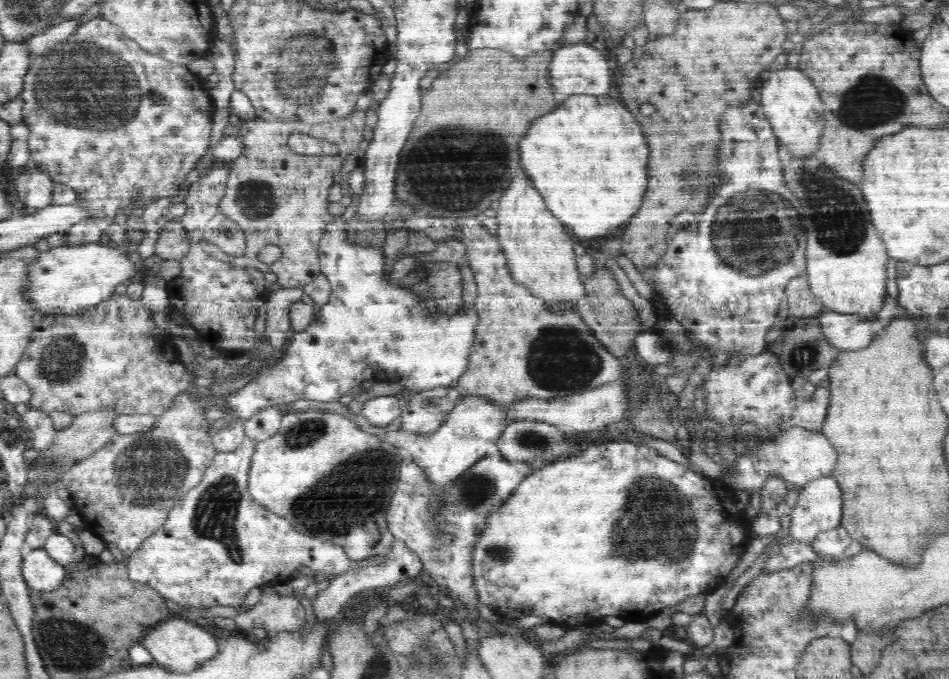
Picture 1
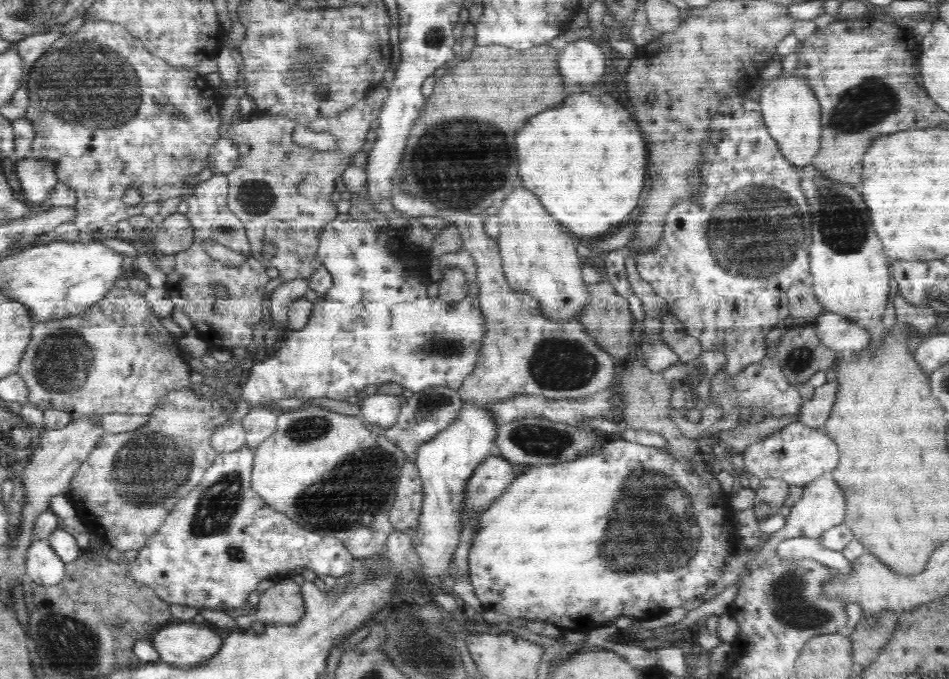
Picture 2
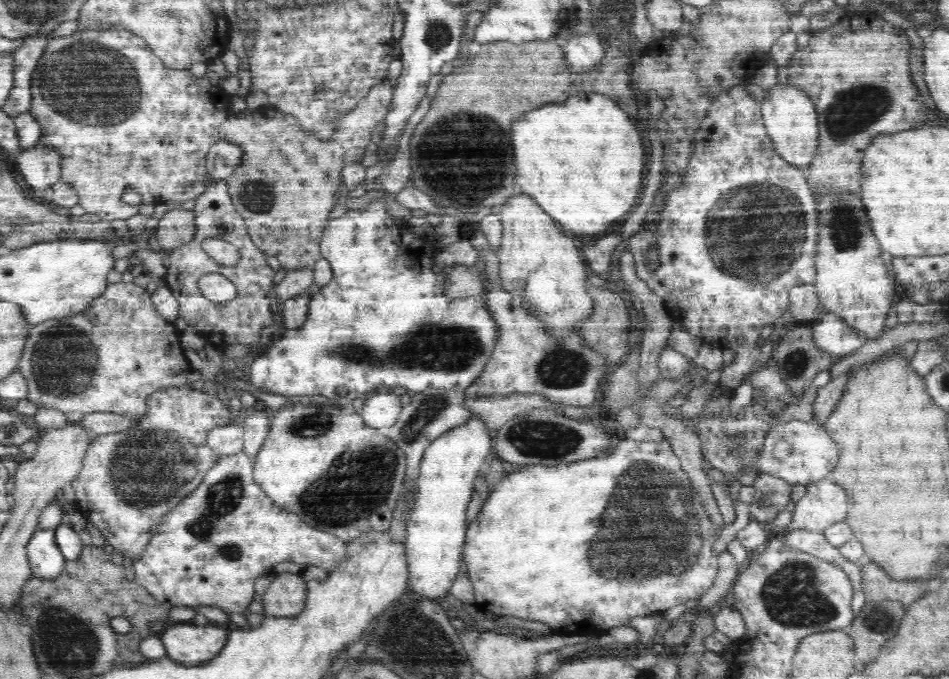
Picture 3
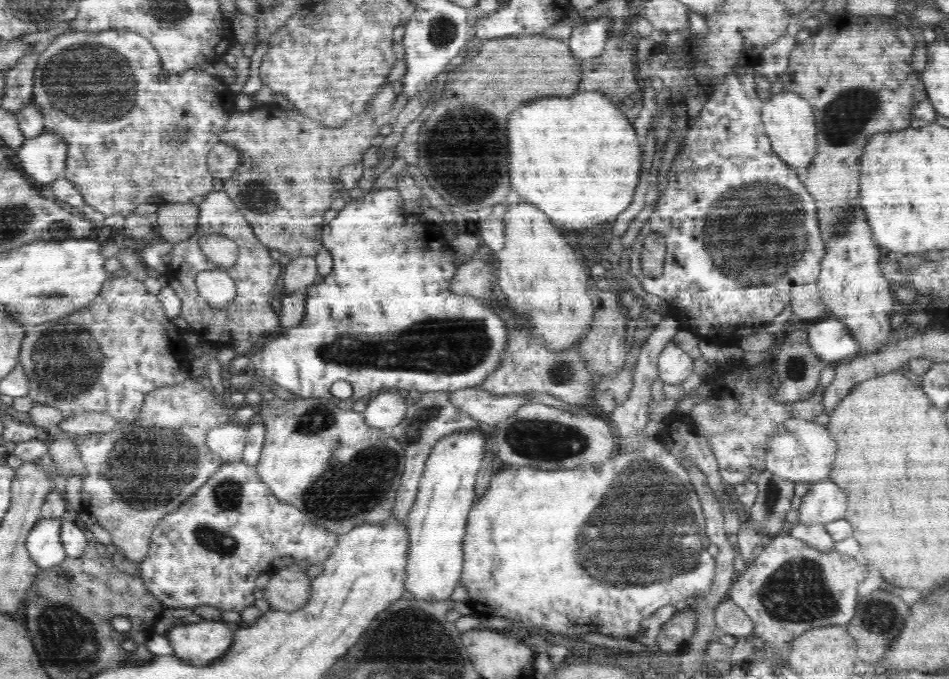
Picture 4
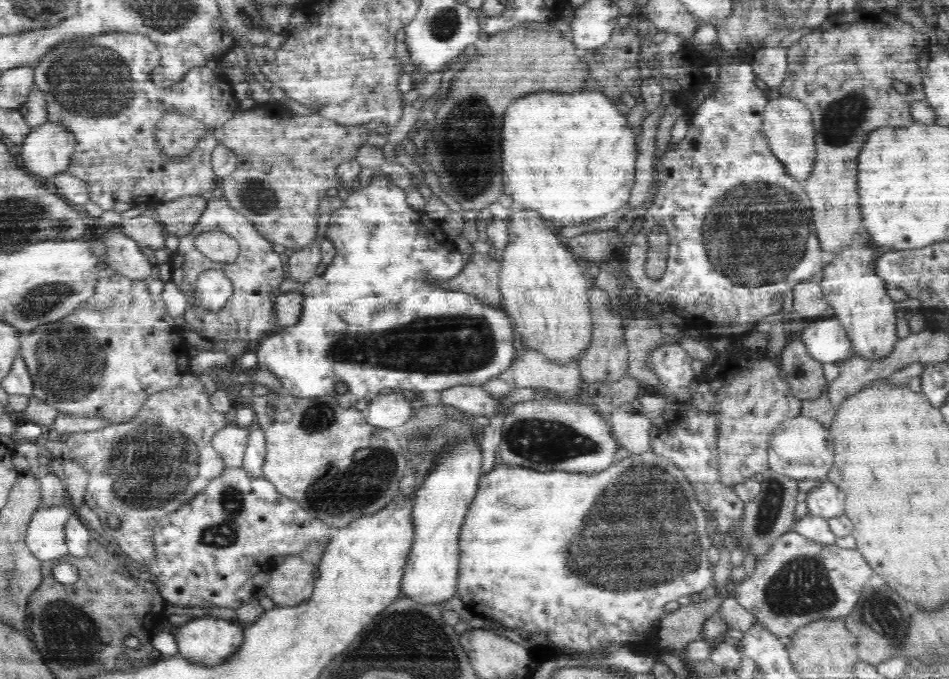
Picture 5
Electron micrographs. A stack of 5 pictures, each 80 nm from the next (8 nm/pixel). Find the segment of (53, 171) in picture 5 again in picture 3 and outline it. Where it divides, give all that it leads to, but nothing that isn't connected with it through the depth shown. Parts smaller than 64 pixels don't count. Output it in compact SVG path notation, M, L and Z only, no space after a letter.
M34 144L28 150L21 150L17 155L18 170L26 182L26 186L34 192L34 198L44 198L48 188L60 181L60 153L51 146L43 144Z

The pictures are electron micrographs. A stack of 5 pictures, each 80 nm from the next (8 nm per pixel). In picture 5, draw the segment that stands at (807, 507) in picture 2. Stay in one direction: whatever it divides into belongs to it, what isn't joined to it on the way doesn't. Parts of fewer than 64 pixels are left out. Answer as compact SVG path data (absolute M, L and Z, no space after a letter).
M824 480L819 486L807 493L806 506L810 516L834 518L845 514L846 496L839 486Z

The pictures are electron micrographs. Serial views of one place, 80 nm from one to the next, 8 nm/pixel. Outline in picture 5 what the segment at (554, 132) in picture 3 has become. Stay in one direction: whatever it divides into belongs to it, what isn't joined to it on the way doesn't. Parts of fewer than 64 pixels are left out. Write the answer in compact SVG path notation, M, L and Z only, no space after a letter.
M540 92L518 98L504 116L504 152L501 152L504 193L512 197L513 208L517 210L536 210L540 218L552 220L556 226L582 226L620 210L630 200L636 170L636 144L636 135L627 118L603 92Z

